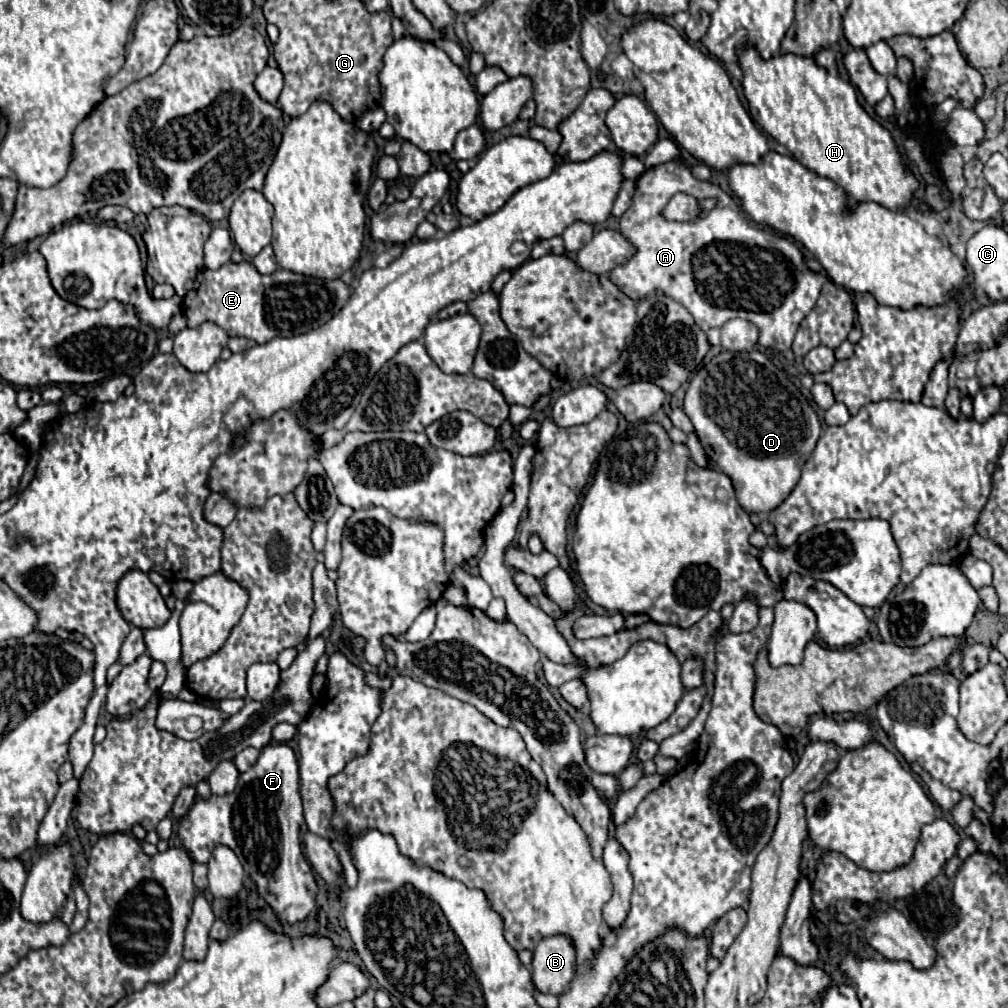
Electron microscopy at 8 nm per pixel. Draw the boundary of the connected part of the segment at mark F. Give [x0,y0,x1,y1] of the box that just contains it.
[180,743,316,923]

